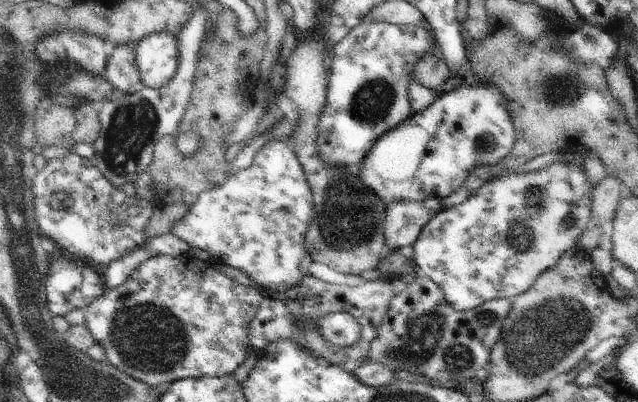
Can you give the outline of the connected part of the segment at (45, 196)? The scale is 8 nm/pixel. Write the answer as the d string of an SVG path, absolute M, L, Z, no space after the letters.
M68 151L59 159L49 159L46 165L39 170L33 178L31 186L34 193L34 214L39 226L39 233L57 242L57 246L72 257L86 260L87 263L102 269L112 260L120 258L123 254L131 253L133 248L143 245L147 241L144 228L156 207L155 204L140 198L130 189L121 189L110 184L98 170L93 160Z

